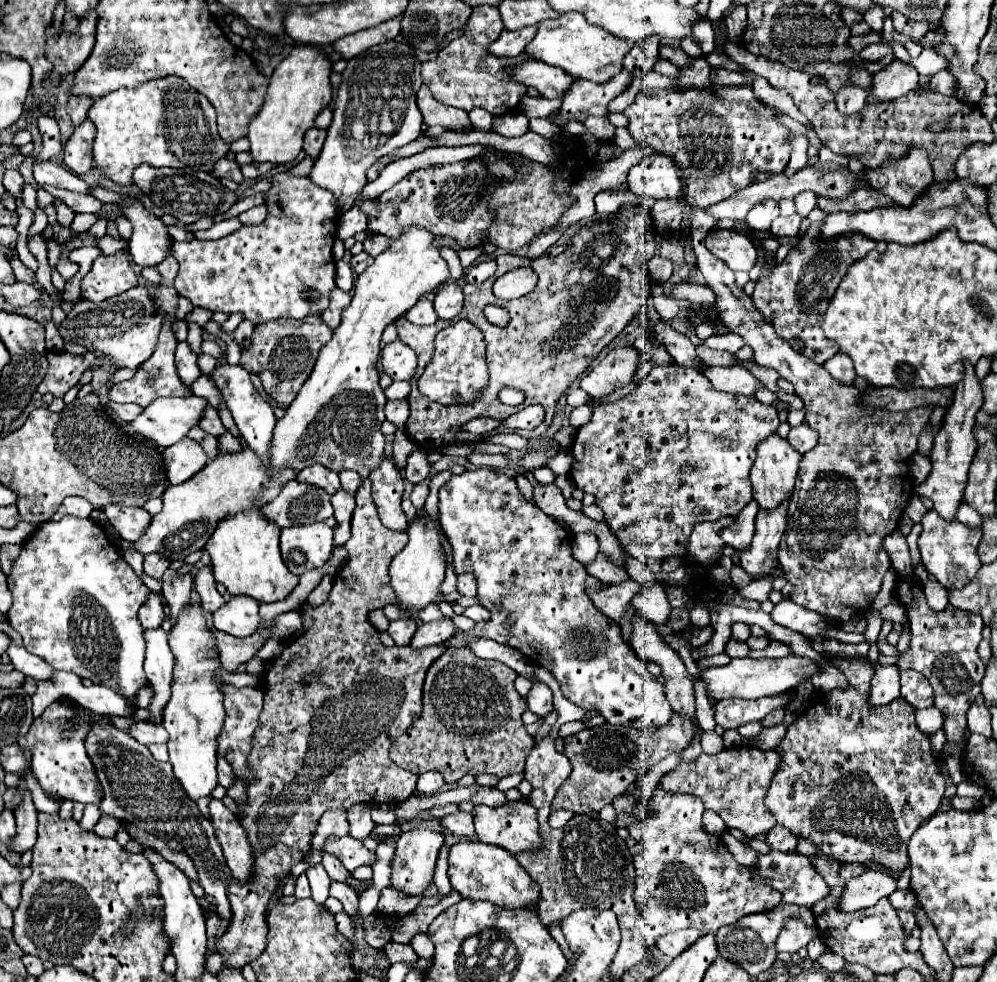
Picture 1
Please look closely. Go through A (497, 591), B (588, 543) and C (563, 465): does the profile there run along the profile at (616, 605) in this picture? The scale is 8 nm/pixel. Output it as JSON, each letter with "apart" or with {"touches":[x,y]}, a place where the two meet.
{"A":{"touches":[597,609]},"B":"apart","C":"apart"}

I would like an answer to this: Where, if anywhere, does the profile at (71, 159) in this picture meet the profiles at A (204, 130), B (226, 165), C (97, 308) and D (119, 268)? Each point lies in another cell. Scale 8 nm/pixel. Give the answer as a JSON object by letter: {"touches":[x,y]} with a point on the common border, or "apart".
{"A":{"touches":[93,139]},"B":"apart","C":"apart","D":"apart"}

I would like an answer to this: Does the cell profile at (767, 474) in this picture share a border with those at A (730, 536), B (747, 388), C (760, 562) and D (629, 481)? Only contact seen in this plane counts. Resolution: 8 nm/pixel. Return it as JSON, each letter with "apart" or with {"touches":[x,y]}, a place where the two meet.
{"A":{"touches":[757,503]},"B":"apart","C":{"touches":[774,507]},"D":{"touches":[753,463]}}

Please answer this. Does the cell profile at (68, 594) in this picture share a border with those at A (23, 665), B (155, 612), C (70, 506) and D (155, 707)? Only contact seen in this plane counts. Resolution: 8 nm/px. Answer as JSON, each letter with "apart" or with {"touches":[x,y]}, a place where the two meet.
{"A":{"touches":[37,655]},"B":{"touches":[139,609]},"C":{"touches":[70,515]},"D":{"touches":[144,656]}}

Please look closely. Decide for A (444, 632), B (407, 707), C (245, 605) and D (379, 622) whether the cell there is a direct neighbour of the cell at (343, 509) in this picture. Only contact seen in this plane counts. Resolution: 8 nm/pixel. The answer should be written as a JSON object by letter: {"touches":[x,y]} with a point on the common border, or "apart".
{"A":"apart","B":{"touches":[350,521]},"C":"apart","D":"apart"}

